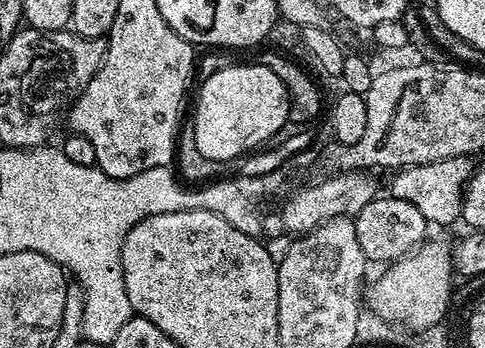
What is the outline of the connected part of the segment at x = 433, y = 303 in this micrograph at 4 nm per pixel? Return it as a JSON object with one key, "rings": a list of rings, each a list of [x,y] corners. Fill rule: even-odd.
{"rings":[[[424,240],[423,244],[413,253],[398,261],[390,262],[387,269],[375,282],[368,284],[365,289],[365,305],[370,311],[381,307],[384,315],[394,317],[408,317],[415,323],[429,323],[441,320],[449,313],[447,300],[451,297],[451,277],[453,278],[453,266],[450,244],[443,241]]]}

